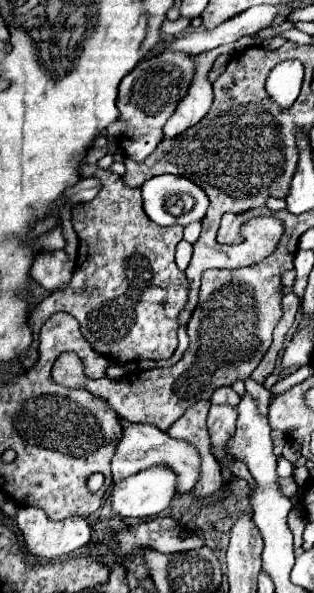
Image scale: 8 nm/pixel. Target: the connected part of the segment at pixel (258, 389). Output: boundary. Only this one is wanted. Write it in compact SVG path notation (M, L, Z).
M248 378L244 382L246 382L246 392L250 392L256 398L258 408L260 408L260 414L266 414L268 412L268 404L270 404L270 392L262 384L254 382L252 378Z

